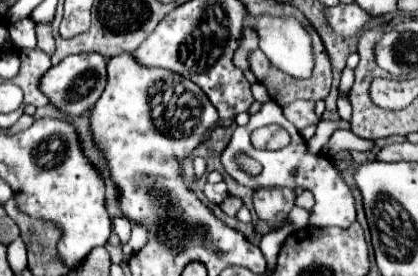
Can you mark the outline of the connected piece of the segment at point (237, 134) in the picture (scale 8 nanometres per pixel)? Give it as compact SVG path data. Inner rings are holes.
M266 102L262 104L262 108L250 118L250 122L244 126L244 128L236 128L228 146L224 148L224 152L220 154L220 162L222 162L222 168L242 186L248 186L248 188L254 188L254 190L260 190L260 188L302 188L302 190L310 190L314 194L314 200L316 204L312 208L312 212L309 217L310 226L338 226L338 228L348 228L354 220L356 220L356 202L354 202L354 196L352 196L352 190L350 186L344 182L344 178L340 176L340 170L336 168L336 164L328 158L328 156L312 156L312 152L308 150L306 146L306 140L300 136L300 132L294 128L294 124L290 124L284 114L282 114L282 108L276 104L276 102ZM268 124L280 124L280 126L286 126L286 130L290 132L292 136L292 142L282 148L282 150L276 150L276 152L270 152L270 150L256 150L250 142L250 134L256 130L256 128L262 128L262 126L268 126ZM234 154L248 154L252 156L254 160L258 160L262 164L262 172L258 176L248 176L244 174L238 166L234 166ZM292 170L298 170L296 176L292 176Z

